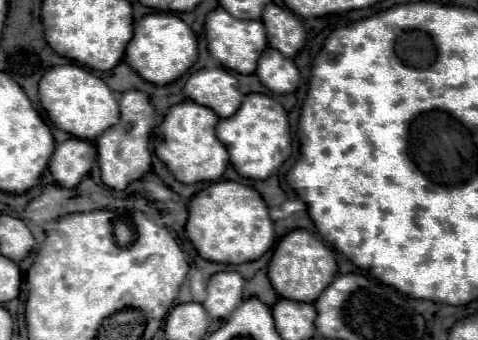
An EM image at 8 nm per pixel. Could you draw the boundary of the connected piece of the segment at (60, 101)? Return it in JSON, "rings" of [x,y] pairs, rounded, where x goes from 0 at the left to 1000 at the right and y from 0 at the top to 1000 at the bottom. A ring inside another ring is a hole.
{"rings":[[[146,185],[107,197],[82,238],[82,297],[98,326],[98,344],[123,379],[149,391],[161,409],[199,415],[220,379],[249,362],[249,303],[245,279],[224,256],[224,244],[174,194]]]}

